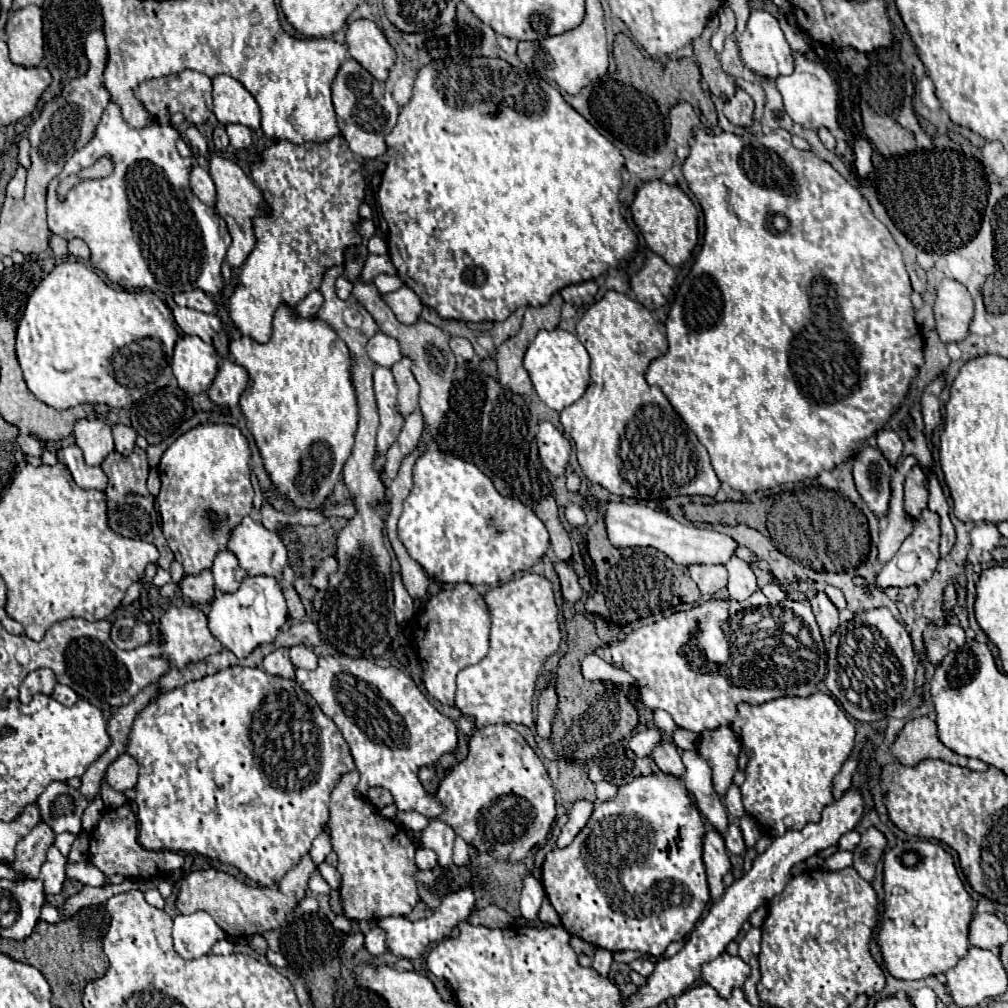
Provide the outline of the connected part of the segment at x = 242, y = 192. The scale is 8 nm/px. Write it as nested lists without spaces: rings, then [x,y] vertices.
[[[210,152],[208,172],[210,172],[210,176],[214,180],[214,186],[216,186],[216,212],[220,214],[220,218],[224,218],[224,222],[228,226],[228,232],[232,236],[232,244],[228,248],[226,260],[232,268],[238,268],[248,258],[248,254],[250,254],[250,250],[254,248],[254,242],[256,242],[254,232],[252,232],[252,218],[264,212],[262,194],[234,160],[222,158],[216,152]]]

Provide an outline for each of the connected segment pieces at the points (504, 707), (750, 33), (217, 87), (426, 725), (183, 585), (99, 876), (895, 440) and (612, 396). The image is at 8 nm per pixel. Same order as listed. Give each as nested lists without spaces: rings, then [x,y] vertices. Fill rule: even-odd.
[[[526,572],[522,578],[490,588],[482,598],[492,620],[490,650],[478,664],[458,672],[456,706],[474,720],[476,728],[488,724],[524,724],[530,728],[534,724],[532,696],[540,670],[562,642],[552,582],[546,576]]]
[[[754,10],[750,12],[748,24],[744,34],[738,38],[738,46],[740,46],[740,56],[746,68],[756,70],[760,76],[766,76],[770,80],[774,80],[780,74],[792,74],[794,70],[794,60],[792,60],[792,50],[784,38],[784,32],[780,30],[778,20],[764,12],[764,10]]]
[[[216,76],[214,80],[214,114],[220,124],[244,124],[252,130],[260,128],[260,108],[254,96],[234,78]]]
[[[326,656],[312,672],[298,668],[294,680],[314,696],[350,744],[360,772],[356,796],[364,796],[372,786],[382,786],[392,792],[398,810],[416,810],[428,818],[442,812],[438,800],[428,796],[420,784],[418,770],[436,764],[444,752],[456,748],[456,724],[428,702],[410,676],[394,666],[380,668],[366,658]]]
[[[202,570],[196,576],[184,576],[180,582],[180,590],[192,602],[210,602],[214,598],[214,580],[210,570]]]
[[[82,860],[78,864],[68,864],[66,866],[66,876],[74,878],[74,880],[78,880],[82,884],[88,884],[88,886],[104,886],[108,882],[108,876],[104,872],[100,872],[88,860]]]
[[[884,428],[878,430],[876,438],[878,438],[878,448],[882,450],[882,454],[892,464],[896,464],[900,460],[900,454],[902,454],[902,438],[894,430],[884,430]]]
[[[606,292],[584,312],[576,332],[590,354],[592,380],[584,396],[560,412],[560,424],[576,444],[586,478],[616,496],[636,500],[682,494],[714,496],[720,480],[706,448],[688,430],[662,390],[644,380],[648,364],[668,348],[652,314],[628,294]]]

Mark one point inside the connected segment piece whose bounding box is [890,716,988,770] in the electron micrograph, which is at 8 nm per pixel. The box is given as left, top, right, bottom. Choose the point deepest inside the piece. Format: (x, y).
(917, 741)

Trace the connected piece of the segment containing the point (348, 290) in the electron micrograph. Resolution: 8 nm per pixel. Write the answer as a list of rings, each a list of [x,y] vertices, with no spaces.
[[[340,276],[335,283],[336,293],[338,297],[342,300],[347,300],[352,293],[353,285],[343,276]]]

